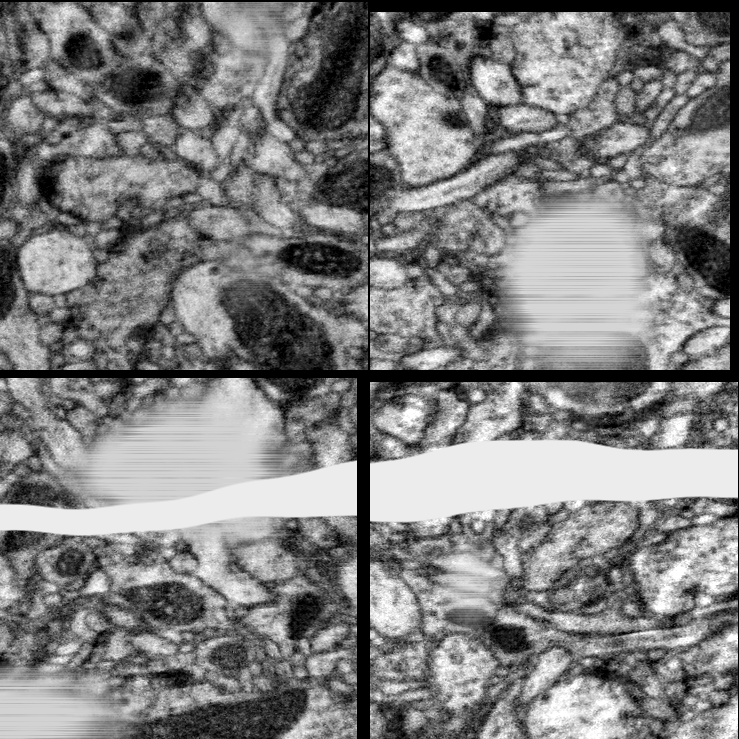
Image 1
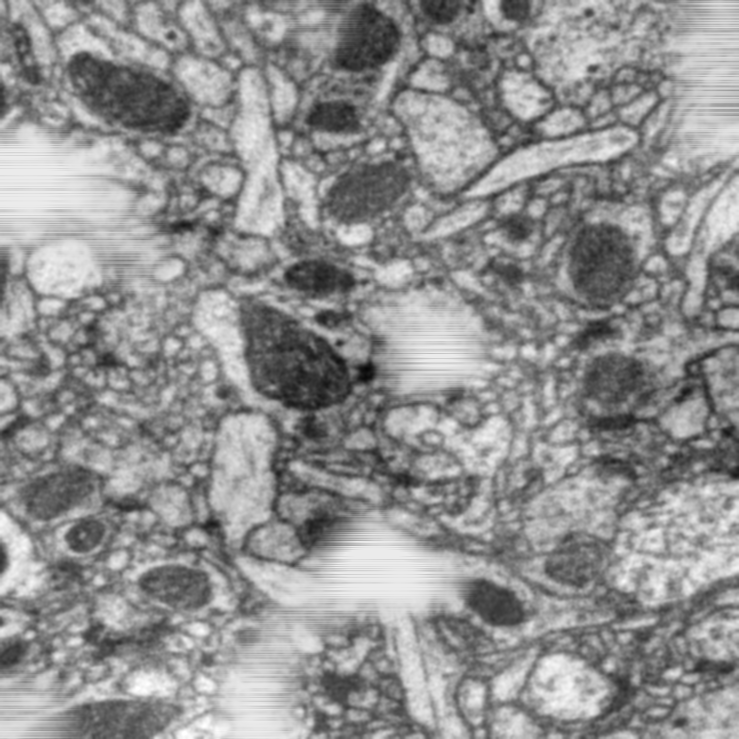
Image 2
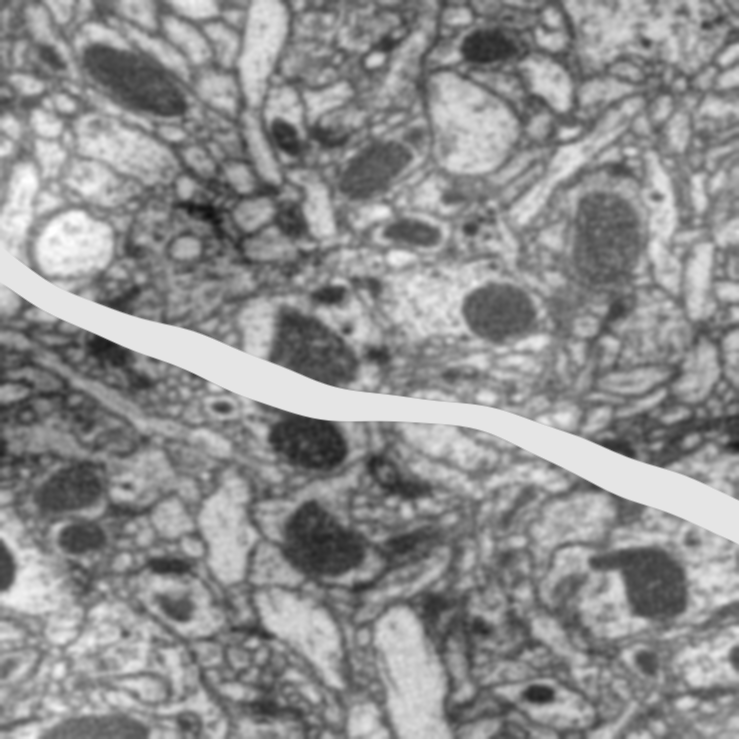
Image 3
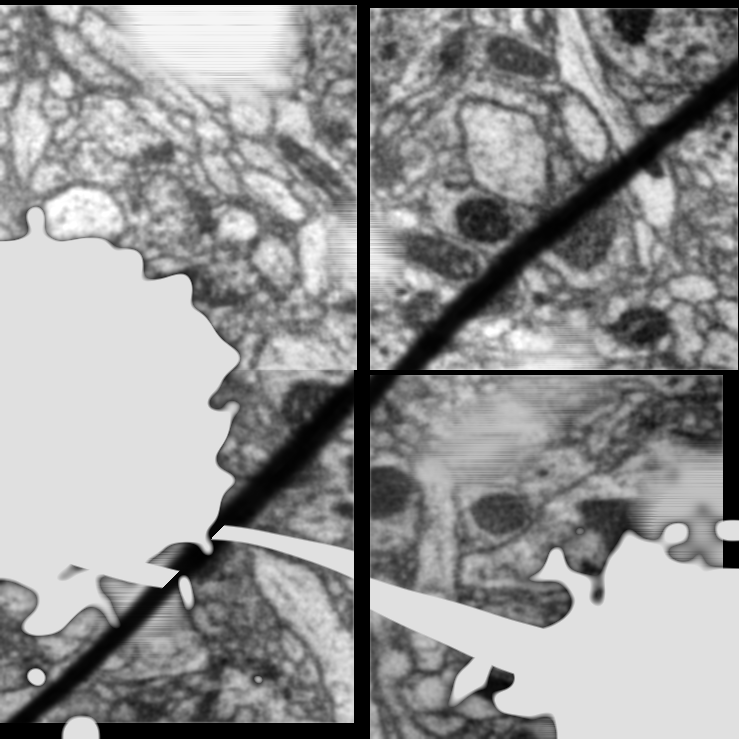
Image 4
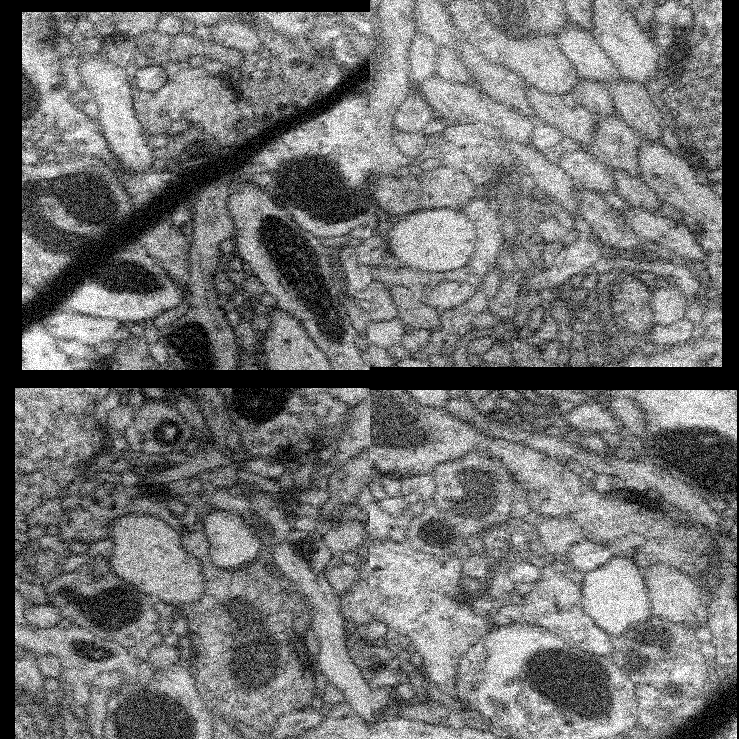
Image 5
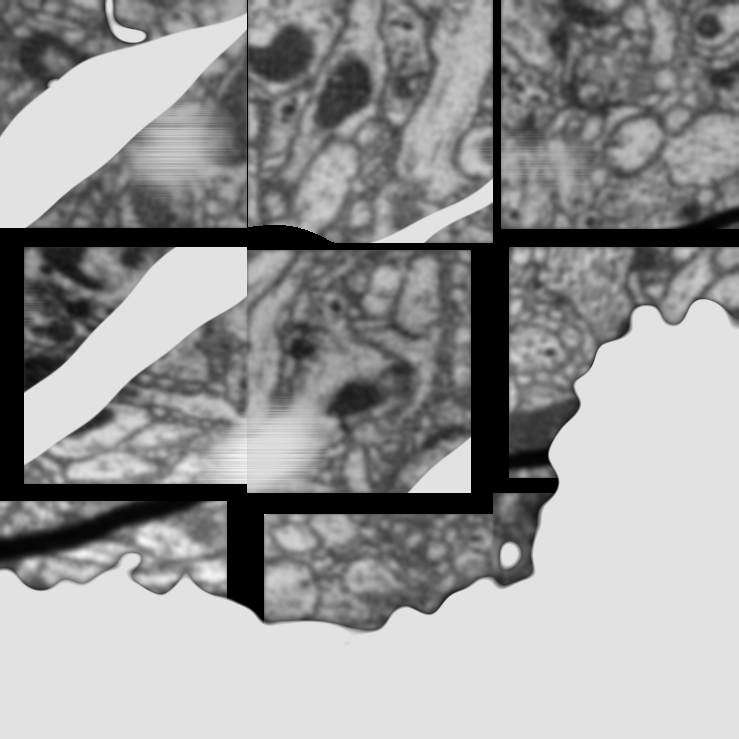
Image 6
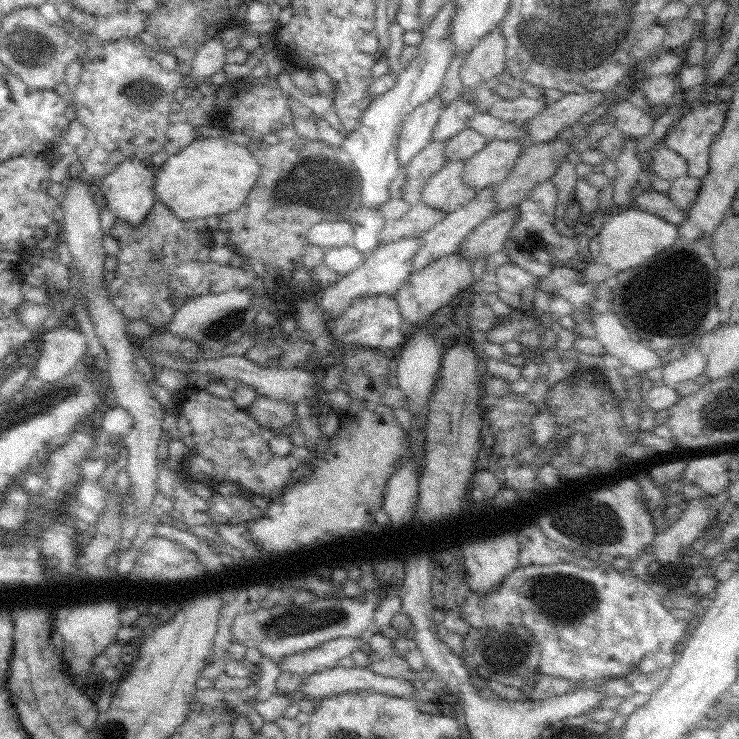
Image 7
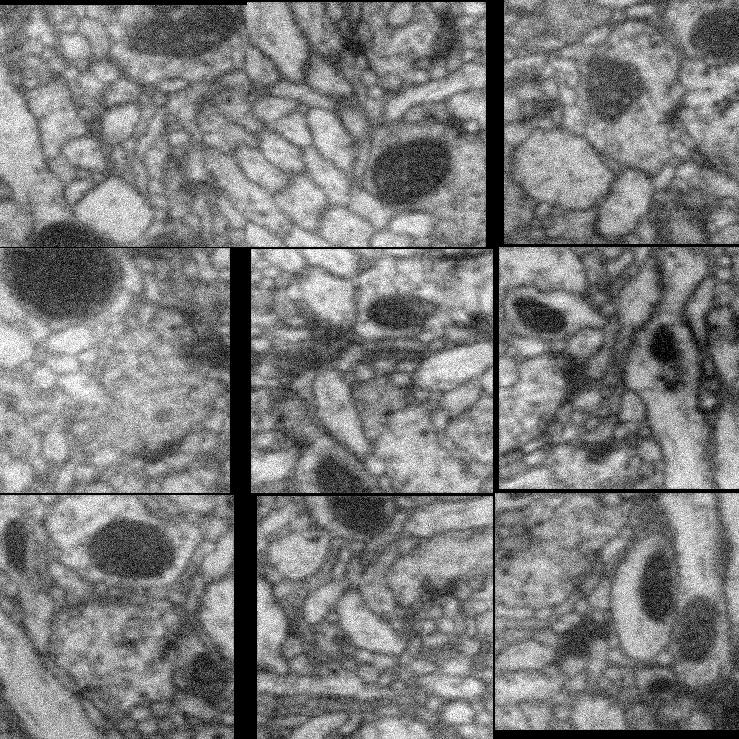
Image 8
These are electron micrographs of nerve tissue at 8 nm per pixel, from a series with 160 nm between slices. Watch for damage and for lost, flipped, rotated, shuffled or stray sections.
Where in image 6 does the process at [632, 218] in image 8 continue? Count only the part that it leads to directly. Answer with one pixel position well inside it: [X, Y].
[637, 142]

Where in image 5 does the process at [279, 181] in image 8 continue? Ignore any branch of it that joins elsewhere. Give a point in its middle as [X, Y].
[563, 113]

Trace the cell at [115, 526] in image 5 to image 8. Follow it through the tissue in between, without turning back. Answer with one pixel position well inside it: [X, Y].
[553, 167]

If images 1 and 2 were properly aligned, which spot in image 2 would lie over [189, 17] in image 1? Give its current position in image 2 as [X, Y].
[192, 31]

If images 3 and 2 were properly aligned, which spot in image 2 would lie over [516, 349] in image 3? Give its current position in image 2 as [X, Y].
[512, 361]

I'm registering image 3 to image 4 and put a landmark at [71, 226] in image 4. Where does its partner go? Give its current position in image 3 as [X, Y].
[68, 243]

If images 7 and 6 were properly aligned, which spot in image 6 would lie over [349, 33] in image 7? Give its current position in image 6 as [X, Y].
[597, 253]

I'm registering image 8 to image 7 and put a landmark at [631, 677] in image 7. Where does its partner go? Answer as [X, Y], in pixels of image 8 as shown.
[91, 695]

